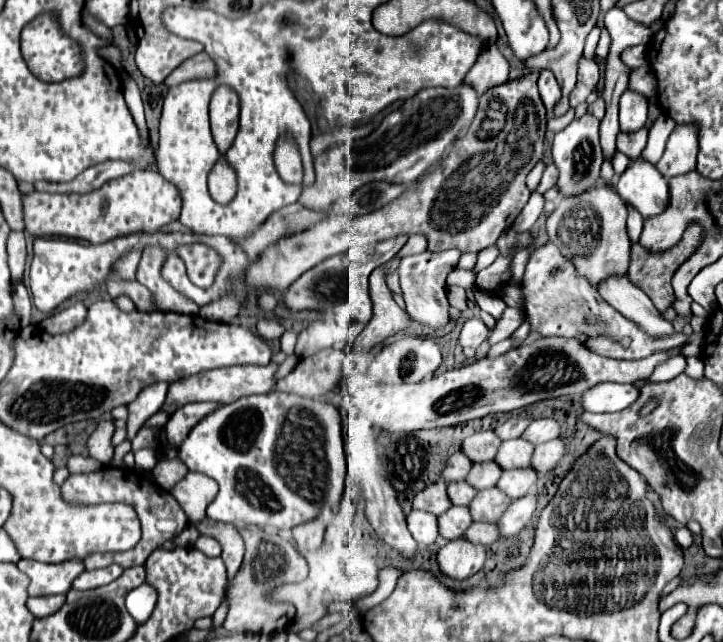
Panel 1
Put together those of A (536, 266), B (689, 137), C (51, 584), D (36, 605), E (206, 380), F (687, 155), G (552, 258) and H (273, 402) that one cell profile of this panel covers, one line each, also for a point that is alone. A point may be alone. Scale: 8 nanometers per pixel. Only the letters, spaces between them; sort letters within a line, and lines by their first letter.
A G
B F
C
D
E
H

